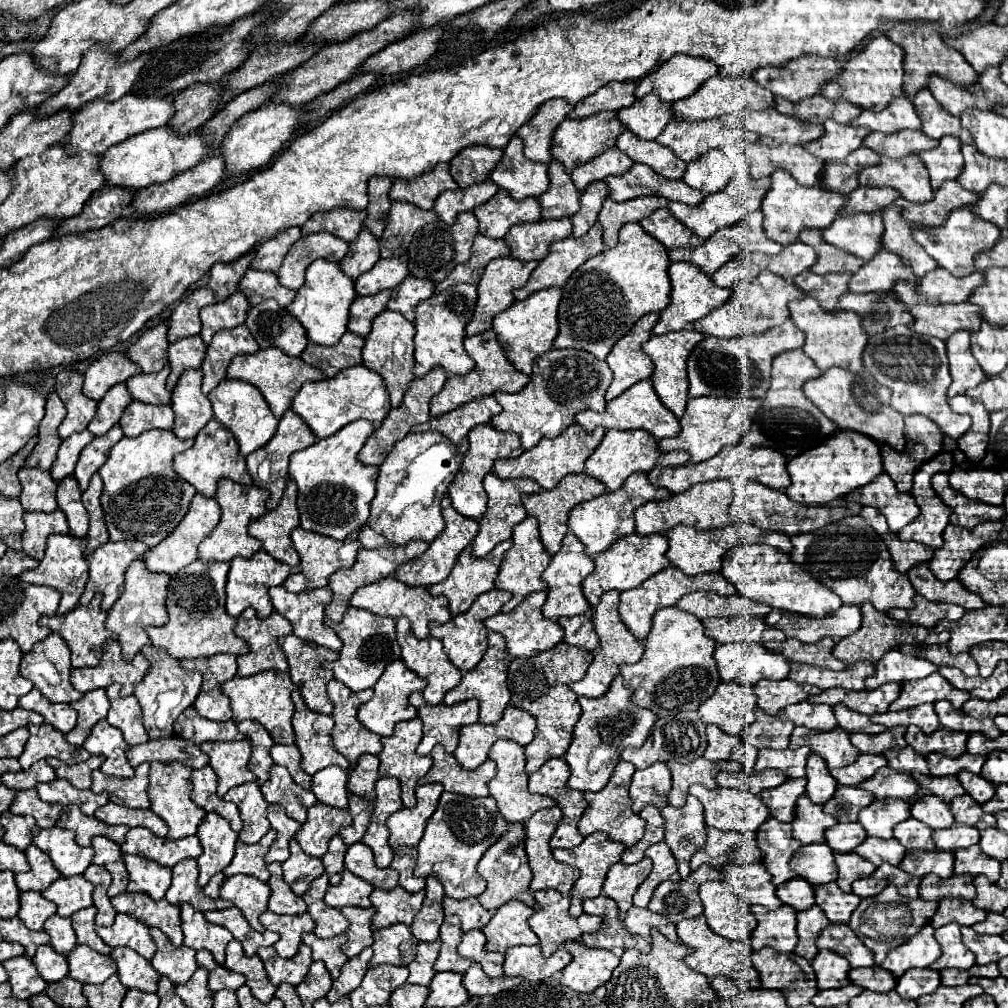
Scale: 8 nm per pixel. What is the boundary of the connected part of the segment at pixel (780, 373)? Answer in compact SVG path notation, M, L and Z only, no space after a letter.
M802 349L784 351L772 361L772 377L780 379L776 383L788 383L788 387L792 383L790 377L800 377L800 383L806 383L810 377L820 377L820 373L822 371L814 365L814 361L810 361L810 357L806 357Z

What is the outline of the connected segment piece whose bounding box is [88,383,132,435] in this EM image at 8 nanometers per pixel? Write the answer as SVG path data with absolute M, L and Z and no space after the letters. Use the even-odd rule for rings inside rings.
M114 385L104 399L98 403L98 411L94 415L94 419L88 425L88 431L92 435L104 435L112 425L116 425L120 421L122 411L128 407L128 403L132 401L130 393L126 393L126 385Z

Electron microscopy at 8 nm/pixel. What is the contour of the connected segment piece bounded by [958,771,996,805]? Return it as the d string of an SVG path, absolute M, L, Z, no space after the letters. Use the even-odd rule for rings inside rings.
M960 771L960 773L958 773L958 779L960 779L962 787L966 789L966 793L968 793L970 797L974 797L974 801L978 801L980 805L986 803L986 801L990 801L990 799L994 797L996 787L994 787L994 783L986 781L984 777L974 775L974 773L970 773L970 771Z

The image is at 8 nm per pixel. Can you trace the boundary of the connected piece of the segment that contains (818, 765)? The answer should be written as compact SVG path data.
M810 753L808 755L808 763L806 763L806 793L814 803L824 805L836 791L838 783L834 781L834 777L830 775L826 763L822 761L820 755Z

